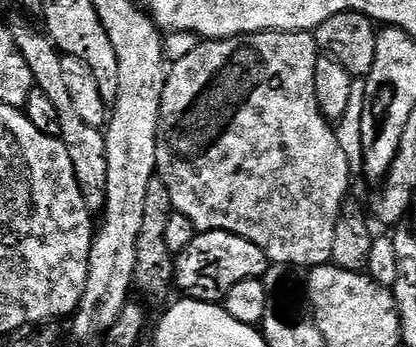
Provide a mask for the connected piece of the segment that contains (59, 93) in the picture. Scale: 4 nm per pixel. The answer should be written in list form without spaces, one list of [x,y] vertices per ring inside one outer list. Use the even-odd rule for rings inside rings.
[[[26,31],[16,39],[17,52],[27,62],[34,78],[34,87],[52,101],[56,107],[56,117],[60,121],[60,136],[62,144],[68,149],[68,157],[72,161],[72,169],[76,173],[76,181],[82,190],[82,196],[86,198],[86,207],[92,213],[103,210],[106,201],[105,187],[108,181],[108,161],[106,160],[105,134],[101,130],[93,131],[84,120],[78,116],[74,108],[74,101],[70,97],[70,91],[66,88],[66,79],[62,76],[63,56],[60,54],[54,42],[45,34],[33,35]]]

